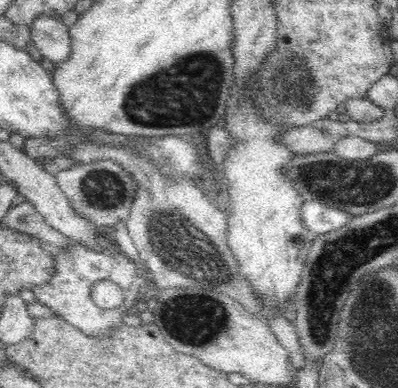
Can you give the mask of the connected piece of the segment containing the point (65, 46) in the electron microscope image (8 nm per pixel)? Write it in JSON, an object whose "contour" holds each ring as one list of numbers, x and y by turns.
{"contour":[[38,16,30,28,30,38,42,57,55,66,63,64,72,55,69,26,51,16]]}

